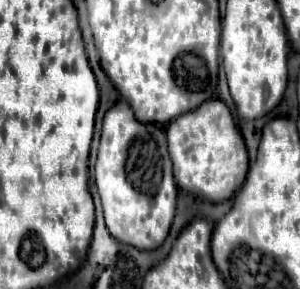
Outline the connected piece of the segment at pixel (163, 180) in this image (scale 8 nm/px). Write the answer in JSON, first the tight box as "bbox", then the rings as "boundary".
{"bbox":[95,101,177,251],"boundary":[[[125,101],[111,107],[103,119],[95,181],[109,233],[117,241],[129,243],[139,251],[159,249],[169,235],[177,199],[177,185],[171,173],[165,131],[157,125],[139,123]]]}

